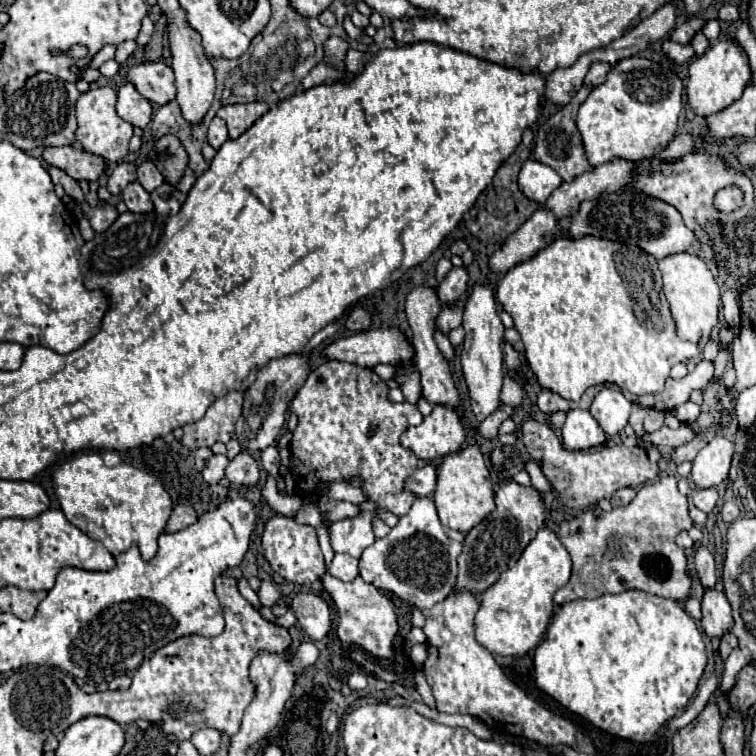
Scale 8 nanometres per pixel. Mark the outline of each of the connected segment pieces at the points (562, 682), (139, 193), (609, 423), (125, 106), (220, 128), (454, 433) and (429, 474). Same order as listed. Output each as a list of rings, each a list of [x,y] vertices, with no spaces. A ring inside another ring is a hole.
[[[624,590],[620,594],[606,594],[606,596],[600,596],[600,598],[594,598],[594,600],[572,600],[568,604],[558,606],[554,616],[552,616],[552,622],[548,626],[546,638],[542,640],[542,644],[534,652],[535,684],[540,690],[550,694],[556,702],[560,702],[570,712],[586,718],[588,722],[592,722],[596,728],[600,728],[608,734],[614,734],[618,738],[634,740],[634,742],[648,742],[658,732],[658,728],[662,724],[666,724],[668,720],[672,720],[674,716],[678,716],[680,712],[686,710],[688,702],[692,700],[692,696],[698,688],[698,682],[704,674],[706,665],[706,646],[704,646],[702,632],[698,630],[694,618],[688,616],[686,610],[682,608],[682,604],[678,604],[676,600],[660,598],[656,594],[648,594],[648,592],[642,592],[642,590]]]
[[[138,182],[128,184],[122,192],[122,198],[124,198],[124,204],[128,206],[130,212],[152,212],[154,210],[150,194]]]
[[[602,388],[590,406],[590,414],[596,418],[596,422],[608,436],[614,436],[622,432],[628,424],[630,406],[632,404],[624,398],[620,390]]]
[[[126,82],[118,88],[116,114],[132,126],[146,128],[152,120],[152,106],[148,100],[144,100],[144,96],[140,96],[140,92],[136,92],[134,84]]]
[[[216,116],[216,118],[210,122],[206,138],[208,138],[208,144],[210,144],[214,150],[218,150],[218,148],[228,140],[228,130],[226,130],[226,124],[224,124],[222,118]]]
[[[438,404],[420,426],[408,428],[400,442],[420,460],[430,462],[460,450],[460,446],[466,442],[466,428],[454,408]]]
[[[426,464],[422,468],[418,468],[404,484],[404,490],[408,490],[410,494],[414,494],[414,498],[420,496],[432,496],[436,490],[436,466]]]

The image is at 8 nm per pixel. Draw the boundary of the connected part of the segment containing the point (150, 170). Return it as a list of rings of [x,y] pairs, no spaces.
[[[144,162],[144,164],[138,166],[138,182],[148,192],[152,192],[152,190],[156,190],[164,182],[164,178],[162,178],[162,174],[156,170],[156,166],[152,162]]]

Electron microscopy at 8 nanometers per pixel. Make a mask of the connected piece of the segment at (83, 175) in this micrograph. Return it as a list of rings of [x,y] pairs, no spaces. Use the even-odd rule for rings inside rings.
[[[48,146],[44,148],[42,158],[46,164],[64,170],[74,180],[94,182],[102,174],[102,160],[76,146]]]

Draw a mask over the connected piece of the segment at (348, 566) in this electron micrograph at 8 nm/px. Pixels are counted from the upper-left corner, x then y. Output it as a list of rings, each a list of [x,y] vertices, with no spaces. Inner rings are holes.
[[[336,554],[328,572],[338,578],[338,580],[344,580],[344,582],[350,582],[358,576],[358,560],[348,556],[348,554]]]

